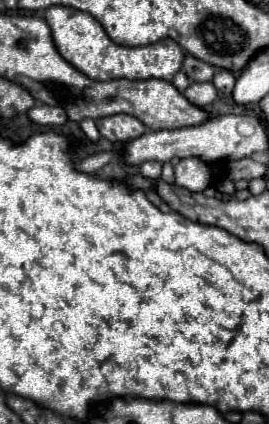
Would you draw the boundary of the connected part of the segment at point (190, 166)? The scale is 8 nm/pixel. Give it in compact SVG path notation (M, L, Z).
M180 159L174 165L176 185L190 189L190 191L204 191L212 183L214 165L208 167L208 163L200 159Z

